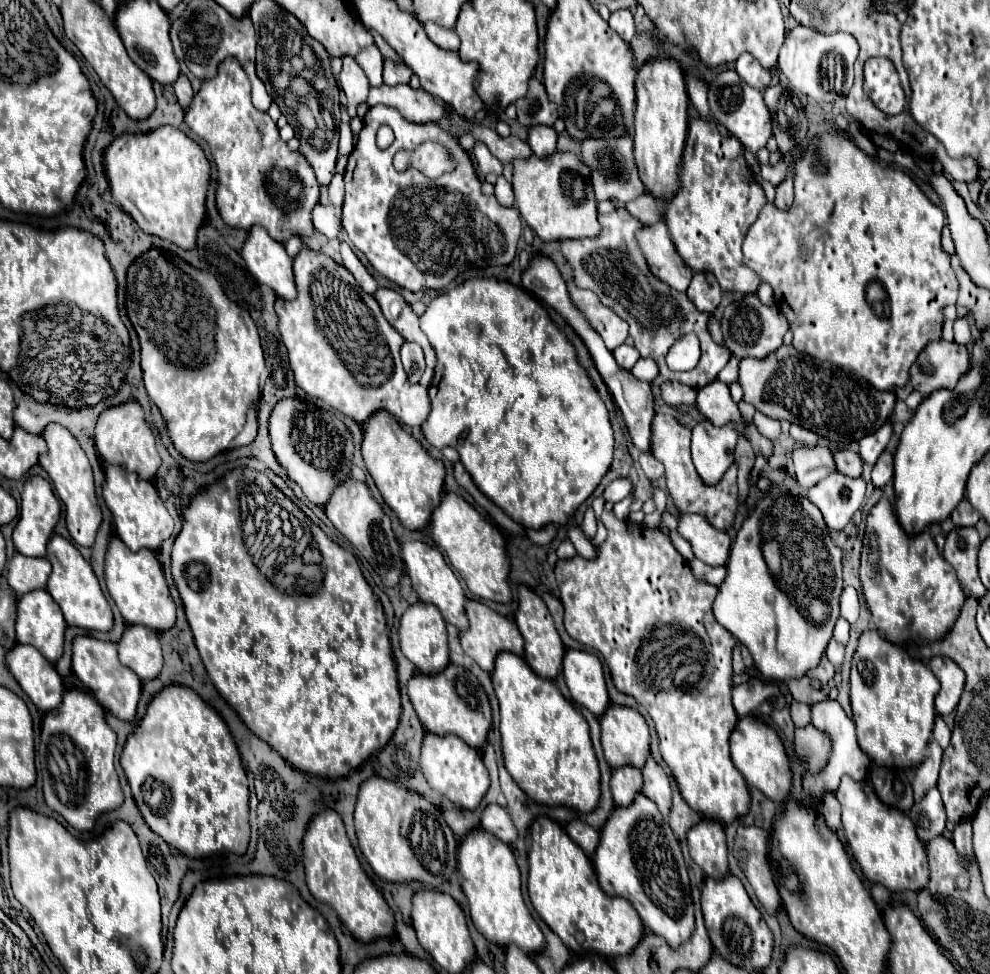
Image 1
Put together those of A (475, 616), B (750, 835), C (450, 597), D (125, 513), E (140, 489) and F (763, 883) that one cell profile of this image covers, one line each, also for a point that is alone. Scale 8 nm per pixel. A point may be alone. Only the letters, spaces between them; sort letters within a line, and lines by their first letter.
A
B F
C
D E

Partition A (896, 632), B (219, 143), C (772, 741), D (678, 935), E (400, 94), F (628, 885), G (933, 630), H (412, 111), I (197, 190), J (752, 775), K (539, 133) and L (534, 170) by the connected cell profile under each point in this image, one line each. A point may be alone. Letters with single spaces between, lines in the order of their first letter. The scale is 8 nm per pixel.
A G
B
C J
D F
E H
I
K
L

